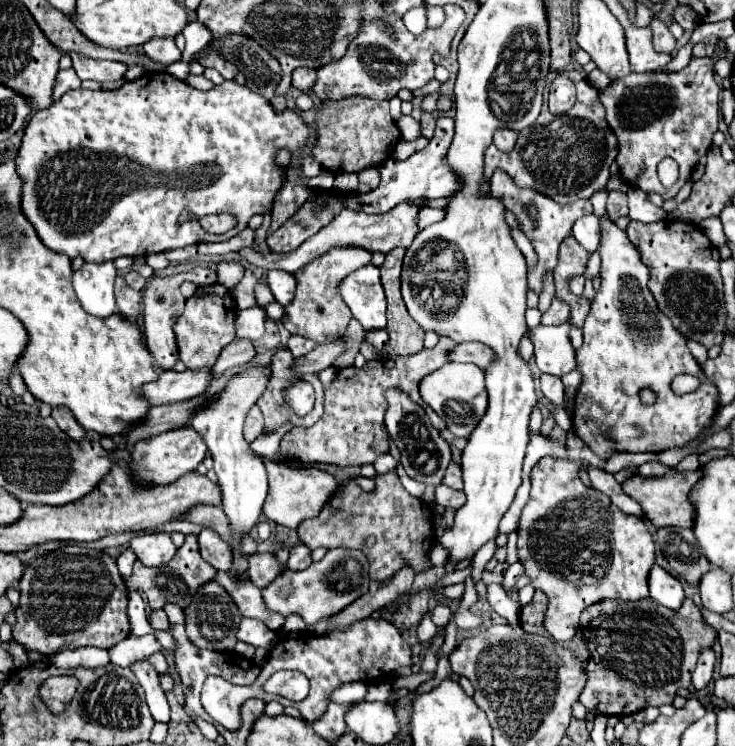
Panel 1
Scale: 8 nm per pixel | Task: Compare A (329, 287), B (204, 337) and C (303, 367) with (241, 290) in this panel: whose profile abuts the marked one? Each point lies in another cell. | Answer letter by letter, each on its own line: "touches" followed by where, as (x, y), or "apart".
A: apart
B: touches (233, 299)
C: apart

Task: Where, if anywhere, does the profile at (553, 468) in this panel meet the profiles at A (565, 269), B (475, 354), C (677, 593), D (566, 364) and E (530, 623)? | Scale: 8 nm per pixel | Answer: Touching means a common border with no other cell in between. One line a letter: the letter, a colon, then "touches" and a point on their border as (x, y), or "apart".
A: apart
B: apart
C: touches (647, 580)
D: apart
E: touches (546, 609)

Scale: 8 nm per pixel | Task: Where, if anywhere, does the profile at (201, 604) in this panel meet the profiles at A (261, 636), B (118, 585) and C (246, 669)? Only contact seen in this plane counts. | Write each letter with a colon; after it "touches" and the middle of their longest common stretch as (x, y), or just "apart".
A: touches (236, 628)
B: apart
C: touches (198, 646)

